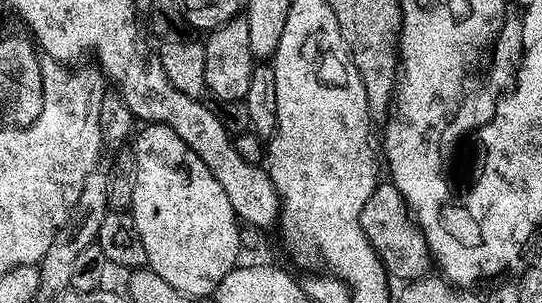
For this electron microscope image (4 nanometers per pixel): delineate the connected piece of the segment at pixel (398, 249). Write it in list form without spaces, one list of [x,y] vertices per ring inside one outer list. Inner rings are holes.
[[[391,182],[377,183],[376,188],[366,198],[366,202],[360,211],[360,225],[378,258],[384,263],[384,269],[393,281],[411,282],[419,280],[425,275],[429,267],[433,267],[434,261],[431,252],[428,251],[428,243],[424,237],[424,231],[416,224],[408,204],[402,198],[402,194]]]

